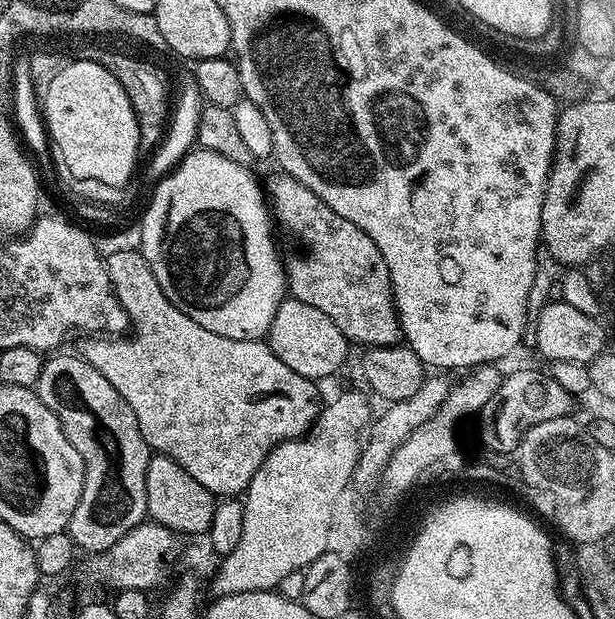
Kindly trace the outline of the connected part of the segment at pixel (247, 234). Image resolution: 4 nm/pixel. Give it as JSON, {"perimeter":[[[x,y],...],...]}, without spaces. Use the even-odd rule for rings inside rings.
{"perimeter":[[[190,150],[171,173],[157,180],[156,186],[153,188],[146,225],[140,230],[142,256],[144,261],[148,261],[148,265],[152,265],[152,273],[156,277],[164,297],[168,297],[168,301],[172,301],[172,305],[176,305],[176,309],[180,309],[185,315],[192,317],[192,321],[196,321],[196,325],[204,325],[204,329],[209,329],[212,333],[220,333],[220,337],[228,337],[236,341],[244,341],[245,339],[265,340],[270,334],[272,317],[276,317],[276,309],[281,305],[284,292],[287,290],[282,255],[280,250],[278,251],[277,245],[274,244],[276,227],[272,222],[272,211],[268,206],[268,196],[260,179],[258,183],[257,177],[250,170],[251,168],[247,164],[228,161],[211,151]]]}

